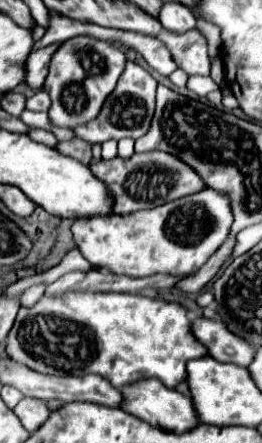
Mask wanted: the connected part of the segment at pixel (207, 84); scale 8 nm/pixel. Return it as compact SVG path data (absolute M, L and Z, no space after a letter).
M190 77L188 79L188 89L194 91L196 95L200 95L200 97L206 97L210 91L216 91L220 87L210 77Z

